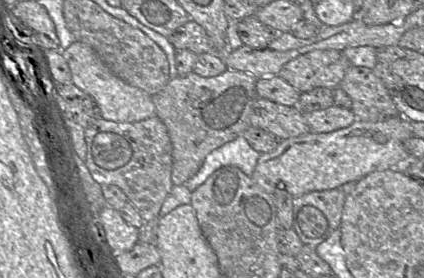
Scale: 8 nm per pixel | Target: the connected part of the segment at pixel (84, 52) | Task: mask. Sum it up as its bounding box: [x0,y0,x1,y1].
[62,41,156,122]

